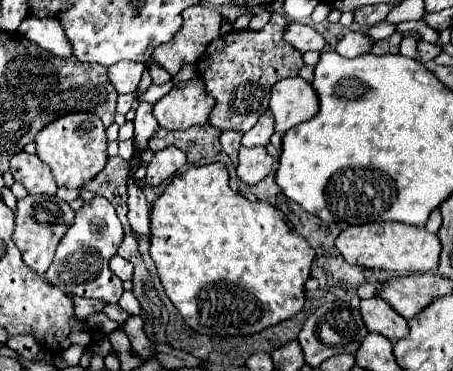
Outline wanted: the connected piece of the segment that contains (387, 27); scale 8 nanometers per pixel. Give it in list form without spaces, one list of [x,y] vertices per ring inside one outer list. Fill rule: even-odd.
[[[381,22],[372,27],[368,33],[374,40],[380,40],[391,36],[396,31],[396,25],[389,24],[387,22]]]

